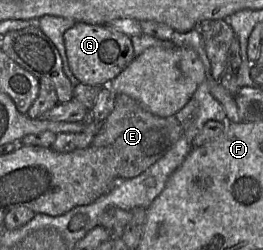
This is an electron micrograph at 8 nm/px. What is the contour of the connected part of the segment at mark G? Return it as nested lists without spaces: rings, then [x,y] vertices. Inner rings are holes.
[[[76,22],[65,31],[64,45],[71,72],[86,85],[109,85],[135,58],[131,38],[111,25]]]

